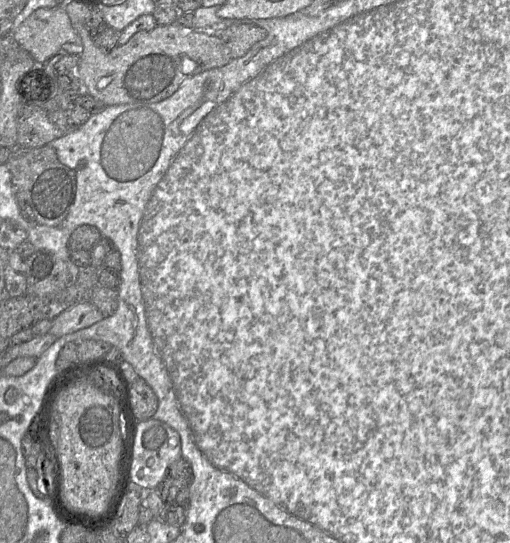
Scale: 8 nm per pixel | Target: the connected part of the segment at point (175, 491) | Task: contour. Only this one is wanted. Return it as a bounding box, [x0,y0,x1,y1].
[155,455,193,509]

